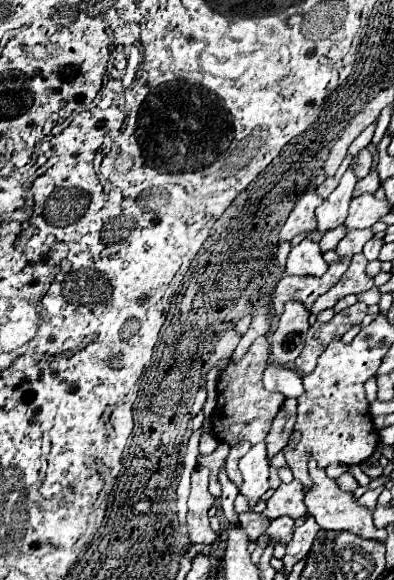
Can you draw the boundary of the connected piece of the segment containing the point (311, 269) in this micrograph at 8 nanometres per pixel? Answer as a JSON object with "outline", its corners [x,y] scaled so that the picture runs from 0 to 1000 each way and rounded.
{"outline":[[[769,414],[739,428],[728,441],[728,472],[734,476],[820,476],[835,455],[820,448],[805,417]]]}

